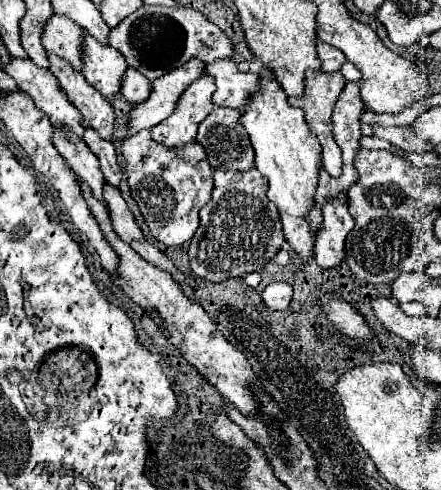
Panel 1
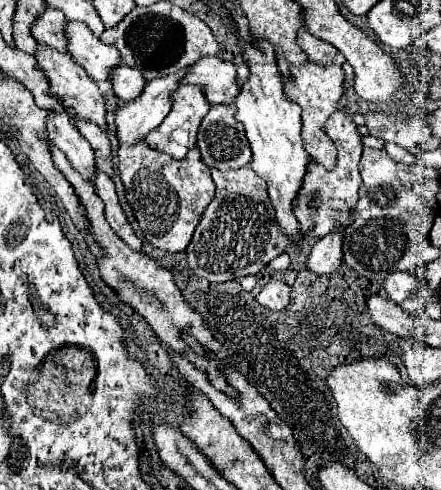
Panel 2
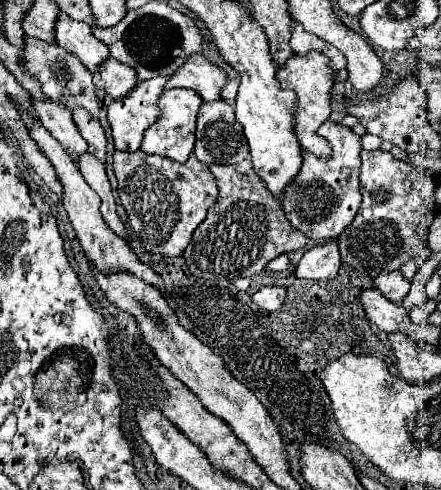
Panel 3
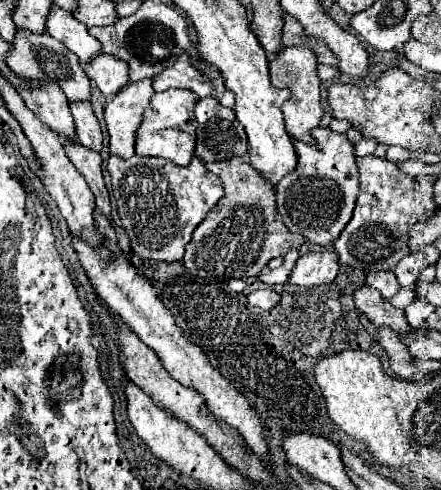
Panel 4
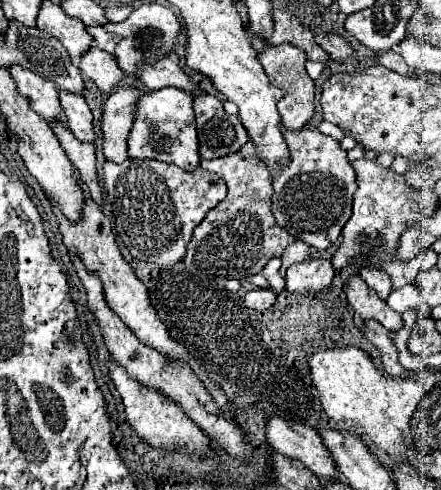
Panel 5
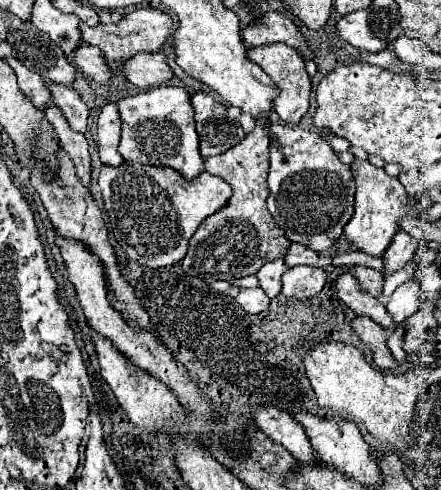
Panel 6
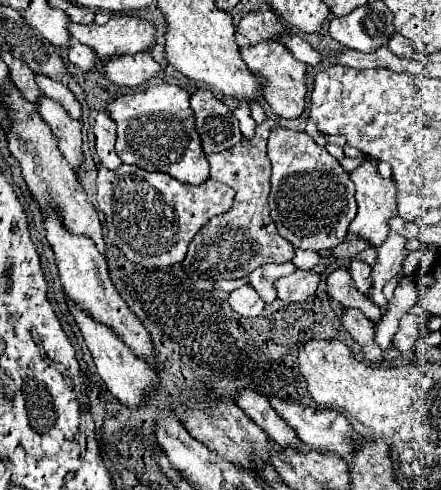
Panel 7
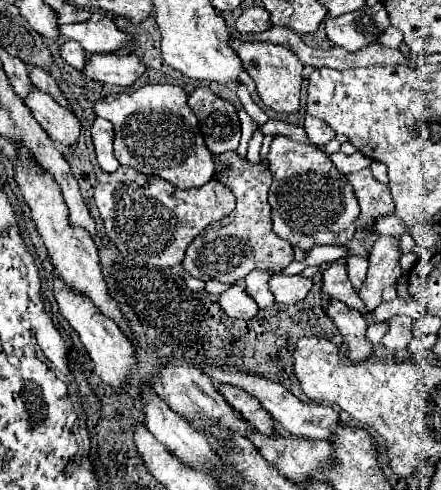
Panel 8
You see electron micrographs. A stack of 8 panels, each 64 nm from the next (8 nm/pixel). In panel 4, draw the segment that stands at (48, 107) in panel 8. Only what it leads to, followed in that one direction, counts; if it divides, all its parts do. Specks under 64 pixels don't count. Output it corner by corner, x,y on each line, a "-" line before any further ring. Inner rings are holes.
64,140
64,148
68,158
72,160
72,164
80,170
80,174
86,178
86,184
90,186
92,194
96,196
96,206
100,208
100,212
104,216
110,218
110,198
108,198
108,190
104,186
104,178
102,178
102,158
98,152
92,152
90,148
84,148
82,144
72,144
72,140

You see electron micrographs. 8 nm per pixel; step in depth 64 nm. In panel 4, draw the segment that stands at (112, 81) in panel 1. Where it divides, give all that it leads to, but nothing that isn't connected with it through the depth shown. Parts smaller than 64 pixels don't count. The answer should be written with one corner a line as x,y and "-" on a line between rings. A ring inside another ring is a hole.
56,4
52,8
52,12
48,12
46,32
50,36
54,36
56,40
60,40
70,52
74,52
78,56
80,64
88,64
90,58
94,58
102,52
100,42
88,34
86,26
80,24
70,12
56,8

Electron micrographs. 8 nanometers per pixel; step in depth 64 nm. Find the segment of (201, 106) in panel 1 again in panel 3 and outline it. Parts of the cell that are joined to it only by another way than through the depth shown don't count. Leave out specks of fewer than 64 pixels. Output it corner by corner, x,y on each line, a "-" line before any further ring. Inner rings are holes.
172,88
172,90
164,90
160,94
160,116
156,120
156,124
152,124
152,128
148,128
144,132
144,140
140,150
148,152
148,154
158,154
158,156
166,156
174,162
186,162
188,156
194,150
194,132
196,132
196,114
200,110
200,96
192,90
184,90
184,88

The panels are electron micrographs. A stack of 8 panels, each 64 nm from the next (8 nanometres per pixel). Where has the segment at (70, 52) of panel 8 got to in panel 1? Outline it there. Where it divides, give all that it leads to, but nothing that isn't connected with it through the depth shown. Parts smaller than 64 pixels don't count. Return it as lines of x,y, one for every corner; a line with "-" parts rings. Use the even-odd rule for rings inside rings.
128,68
128,72
124,72
122,84
120,84
120,96
124,96
126,102
140,104
148,98
150,90
152,90
152,84
146,76
140,76
140,72
136,72
134,68

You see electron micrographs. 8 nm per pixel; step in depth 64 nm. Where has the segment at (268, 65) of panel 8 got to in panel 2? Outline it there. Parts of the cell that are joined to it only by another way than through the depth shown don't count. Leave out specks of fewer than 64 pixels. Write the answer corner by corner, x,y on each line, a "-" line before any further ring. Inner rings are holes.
312,60
306,62
306,64
300,64
300,66
292,66
290,68
290,78
284,80
286,94
294,102
298,102
300,108
302,108
302,140
304,140
304,148
306,148
306,152
310,152
310,156
316,162
320,162
328,170
334,168
334,164
336,164
336,146
324,134
324,122
336,110
336,104
338,104
338,100
342,96
342,88
344,88
344,72
342,72
340,66
336,66
336,64
322,66
322,64
312,62

